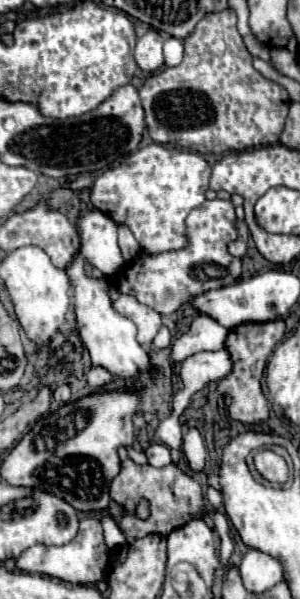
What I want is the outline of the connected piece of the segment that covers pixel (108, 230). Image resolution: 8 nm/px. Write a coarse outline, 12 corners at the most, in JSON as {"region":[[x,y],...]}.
{"region":[[97,209],[77,217],[79,251],[107,277],[123,269],[117,223]]}

